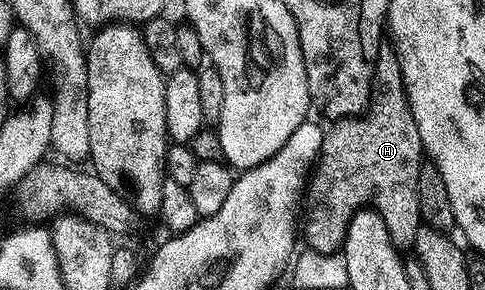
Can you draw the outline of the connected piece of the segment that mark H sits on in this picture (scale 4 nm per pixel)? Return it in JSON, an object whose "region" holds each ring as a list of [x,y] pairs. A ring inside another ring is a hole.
{"region":[[[390,39],[379,41],[375,73],[371,79],[371,102],[362,116],[350,120],[334,121],[324,131],[323,141],[315,167],[305,189],[305,211],[301,216],[301,236],[307,239],[306,247],[321,254],[338,253],[347,236],[347,224],[351,215],[370,206],[385,222],[391,241],[400,250],[410,249],[421,227],[421,206],[417,198],[417,174],[425,163],[425,153],[413,110],[405,90],[401,74],[401,62],[395,53],[395,45]]]}

